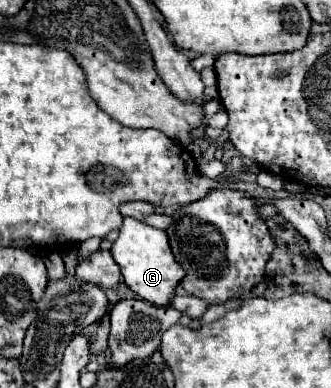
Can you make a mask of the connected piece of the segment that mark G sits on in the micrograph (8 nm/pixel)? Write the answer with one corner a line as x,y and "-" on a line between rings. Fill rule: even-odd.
123,219
121,231
119,231
119,239
113,243
113,259
117,261
117,265
121,267
123,279
127,283
127,287
139,295
143,301
149,301
155,307
169,307
171,299
175,297
175,289
181,283
181,279
185,277
185,269
175,261
171,247
169,247
169,239
167,233
163,229
145,225
137,219

